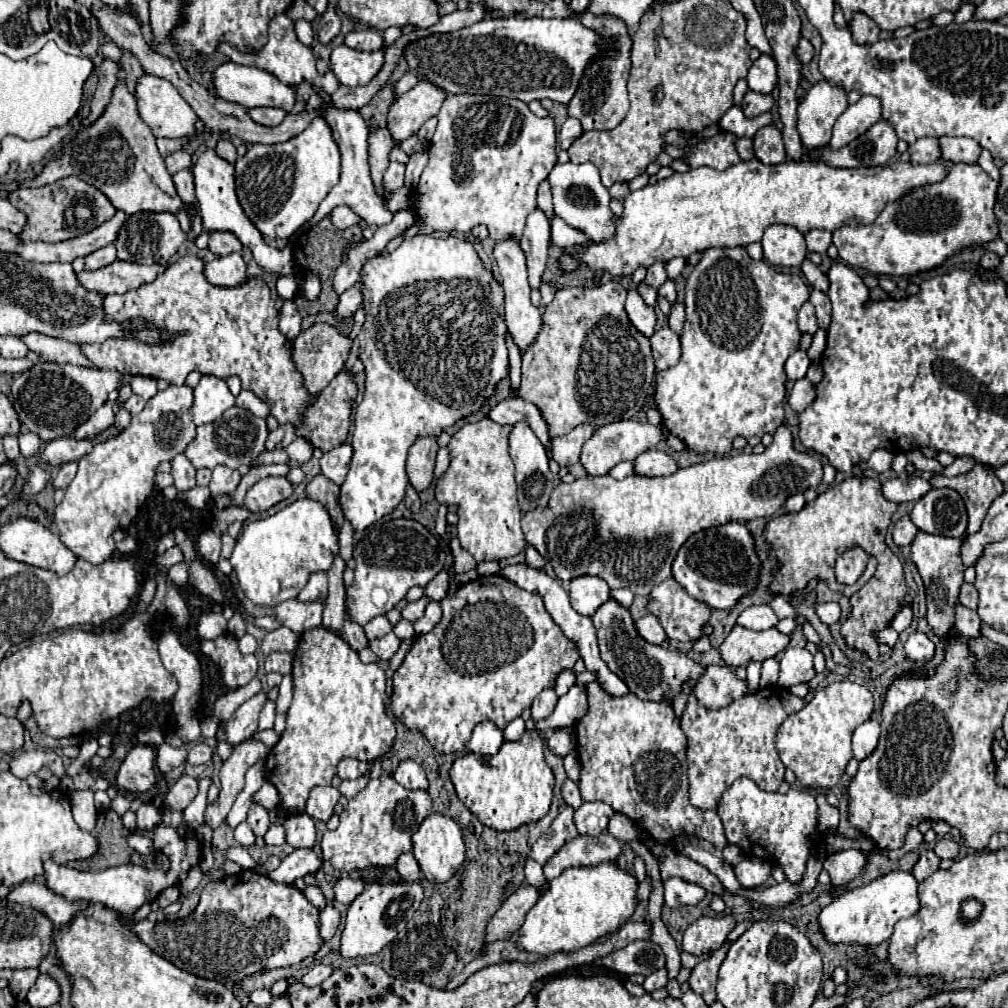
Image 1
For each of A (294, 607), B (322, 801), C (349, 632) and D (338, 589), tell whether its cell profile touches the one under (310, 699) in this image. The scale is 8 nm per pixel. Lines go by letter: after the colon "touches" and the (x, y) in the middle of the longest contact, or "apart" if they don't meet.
A: touches (309, 629)
B: touches (310, 790)
C: touches (347, 643)
D: touches (329, 630)

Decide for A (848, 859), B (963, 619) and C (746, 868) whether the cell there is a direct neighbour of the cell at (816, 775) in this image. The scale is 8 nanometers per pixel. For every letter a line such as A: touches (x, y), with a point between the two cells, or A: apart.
A: apart
B: apart
C: apart

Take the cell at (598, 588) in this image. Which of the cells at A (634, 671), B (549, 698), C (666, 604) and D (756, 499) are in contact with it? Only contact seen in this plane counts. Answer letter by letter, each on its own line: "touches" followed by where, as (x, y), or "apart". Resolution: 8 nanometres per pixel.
A: touches (601, 604)
B: apart
C: apart
D: touches (594, 575)

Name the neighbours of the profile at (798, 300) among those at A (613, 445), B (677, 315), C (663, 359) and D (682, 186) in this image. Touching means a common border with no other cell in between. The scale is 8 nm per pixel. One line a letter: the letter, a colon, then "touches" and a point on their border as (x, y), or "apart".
A: touches (665, 427)
B: touches (685, 319)
C: touches (677, 361)
D: touches (723, 247)

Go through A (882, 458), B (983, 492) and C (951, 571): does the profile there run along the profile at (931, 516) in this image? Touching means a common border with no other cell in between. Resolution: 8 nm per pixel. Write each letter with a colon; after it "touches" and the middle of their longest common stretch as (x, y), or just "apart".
A: apart
B: touches (961, 498)
C: touches (938, 534)

